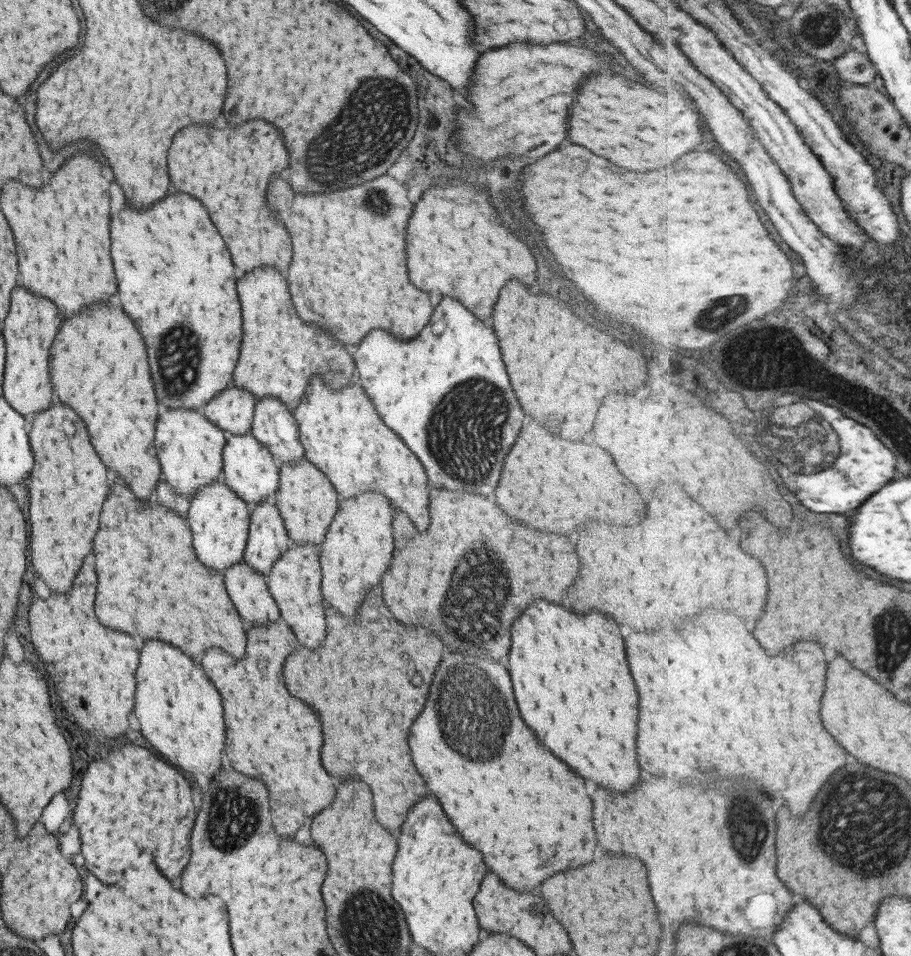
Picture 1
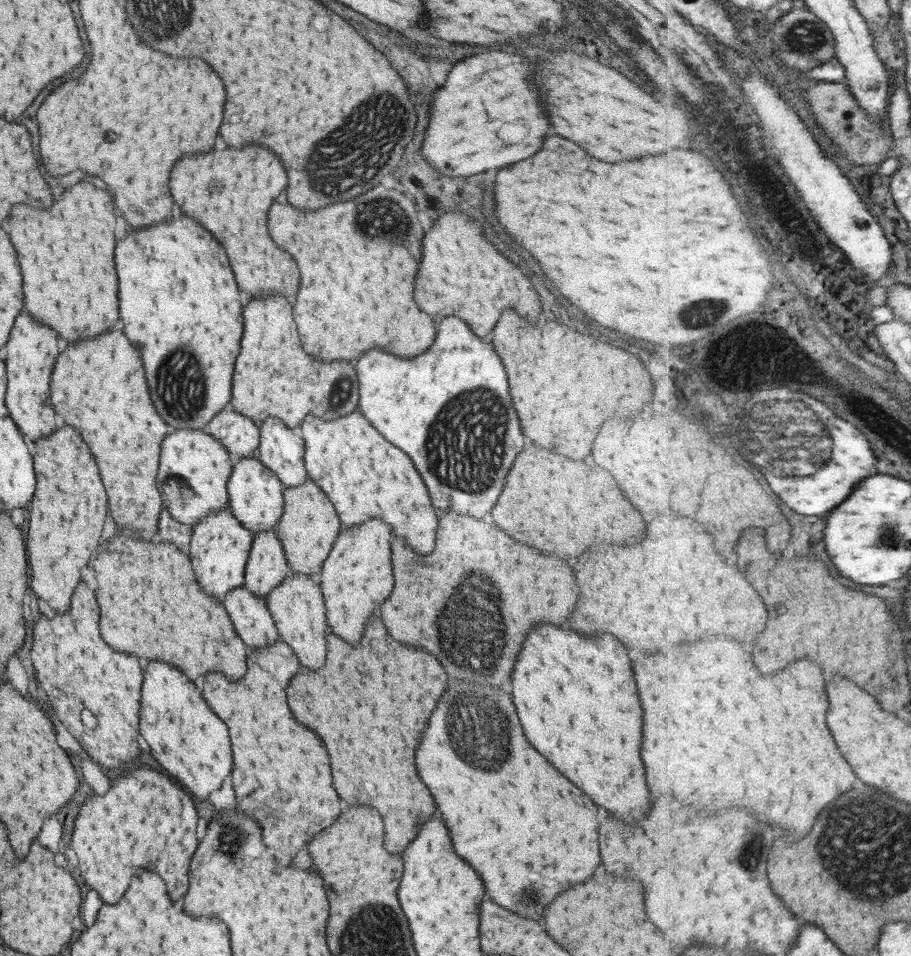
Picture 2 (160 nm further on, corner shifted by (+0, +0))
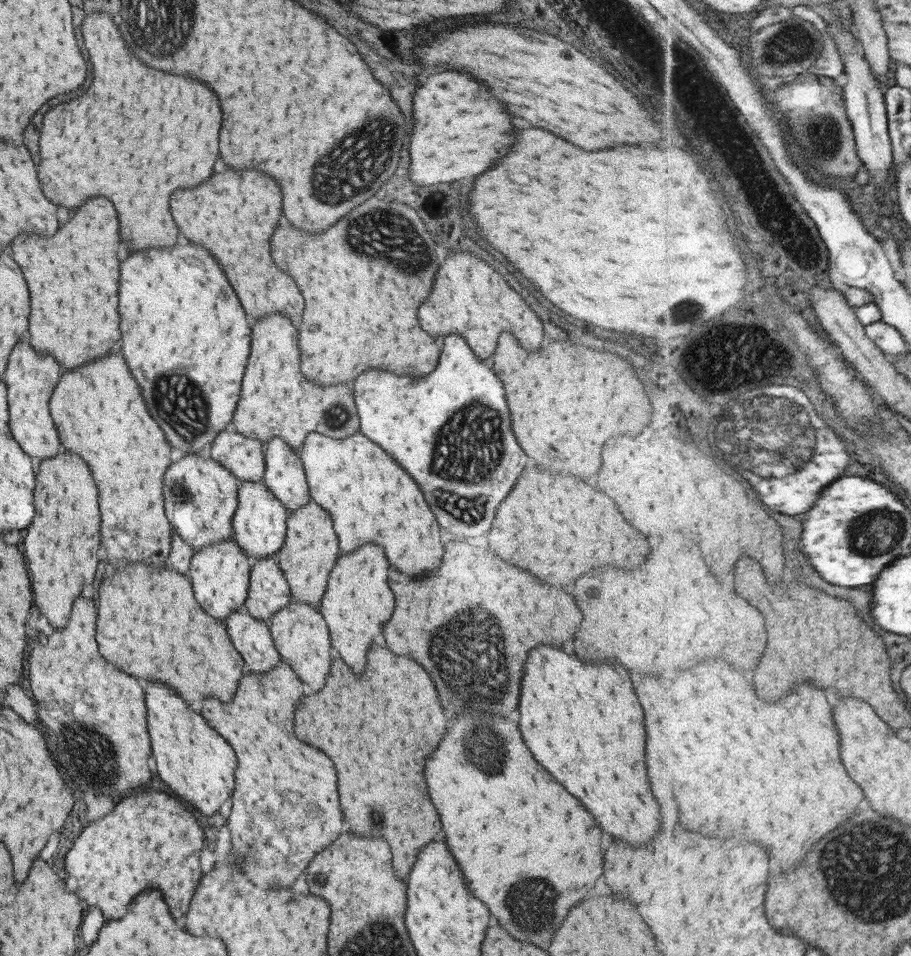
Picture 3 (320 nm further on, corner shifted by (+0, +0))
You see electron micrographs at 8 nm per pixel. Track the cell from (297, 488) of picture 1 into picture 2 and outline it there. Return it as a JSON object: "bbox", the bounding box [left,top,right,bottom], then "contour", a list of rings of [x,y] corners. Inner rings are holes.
{"bbox":[275,478,339,574],"contour":[[[307,478],[299,486],[288,486],[283,489],[284,500],[282,514],[275,526],[276,537],[279,539],[286,565],[289,572],[299,574],[317,574],[323,560],[337,538],[339,532],[339,520],[335,516],[335,510],[327,498],[323,498],[317,485]]]}

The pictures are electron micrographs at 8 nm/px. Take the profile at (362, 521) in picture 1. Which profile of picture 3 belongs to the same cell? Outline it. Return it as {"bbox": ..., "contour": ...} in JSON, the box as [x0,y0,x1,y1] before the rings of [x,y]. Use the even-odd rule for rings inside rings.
{"bbox":[319,544,393,674],"contour":[[[373,544],[361,546],[359,550],[337,558],[327,580],[327,590],[319,604],[319,614],[329,628],[331,646],[357,674],[363,672],[365,652],[373,638],[381,634],[383,624],[389,620],[393,610],[393,594],[387,586],[387,568],[389,566],[383,558],[383,552]]]}

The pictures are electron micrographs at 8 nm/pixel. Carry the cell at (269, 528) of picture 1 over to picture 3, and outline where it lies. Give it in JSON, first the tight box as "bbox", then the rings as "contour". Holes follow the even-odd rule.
{"bbox":[243,555,290,622],"contour":[[[273,555],[251,563],[243,608],[257,620],[267,622],[290,601],[290,592]]]}

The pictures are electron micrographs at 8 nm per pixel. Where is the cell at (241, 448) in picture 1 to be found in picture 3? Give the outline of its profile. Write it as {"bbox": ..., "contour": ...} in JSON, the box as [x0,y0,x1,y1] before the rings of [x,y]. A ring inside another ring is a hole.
{"bbox":[232,481,288,562],"contour":[[[239,481],[237,494],[236,509],[232,518],[232,538],[252,562],[274,556],[285,540],[288,515],[286,508],[267,490],[262,481]]]}

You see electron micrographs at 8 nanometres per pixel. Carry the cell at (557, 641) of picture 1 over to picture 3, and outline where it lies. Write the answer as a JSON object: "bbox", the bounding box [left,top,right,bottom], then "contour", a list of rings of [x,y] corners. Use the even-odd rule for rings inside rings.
{"bbox":[519,646,679,844],"contour":[[[537,646],[535,650],[529,652],[527,656],[527,662],[525,662],[525,672],[523,672],[523,678],[521,678],[521,696],[519,696],[519,732],[521,732],[521,738],[525,742],[525,746],[529,748],[531,756],[535,758],[535,762],[539,762],[571,796],[575,796],[589,812],[591,816],[595,818],[597,824],[603,824],[601,830],[617,840],[627,840],[629,844],[647,844],[659,824],[677,824],[679,822],[679,814],[663,814],[663,810],[679,810],[677,806],[677,800],[675,800],[675,792],[665,792],[663,788],[649,788],[649,782],[647,782],[647,772],[645,772],[645,764],[643,764],[643,744],[645,744],[645,732],[643,732],[643,716],[641,716],[641,706],[637,704],[637,698],[633,694],[633,688],[631,688],[631,682],[629,682],[629,676],[627,672],[617,666],[617,664],[611,664],[611,662],[603,662],[603,664],[583,664],[581,660],[577,660],[573,654],[567,656],[563,654],[561,650],[555,650],[555,648],[549,648],[549,646]]]}

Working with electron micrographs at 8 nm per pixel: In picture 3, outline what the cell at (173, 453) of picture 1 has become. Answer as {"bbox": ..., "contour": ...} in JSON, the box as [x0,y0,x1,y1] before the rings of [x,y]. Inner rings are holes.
{"bbox":[163,452,238,552],"contour":[[[196,452],[183,456],[167,468],[163,476],[165,516],[173,532],[189,545],[193,552],[232,536],[232,518],[237,504],[238,479],[226,468]]]}

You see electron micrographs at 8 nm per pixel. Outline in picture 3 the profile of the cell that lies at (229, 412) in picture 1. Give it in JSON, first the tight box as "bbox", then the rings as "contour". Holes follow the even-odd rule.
{"bbox":[209,426,264,482],"contour":[[[227,426],[209,445],[211,460],[218,462],[223,468],[239,481],[260,482],[264,473],[264,446],[254,438],[247,438],[239,434],[233,426]]]}

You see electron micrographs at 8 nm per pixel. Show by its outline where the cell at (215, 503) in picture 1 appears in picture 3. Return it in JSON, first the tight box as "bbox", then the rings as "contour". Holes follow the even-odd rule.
{"bbox":[189,536,252,624],"contour":[[[228,536],[220,542],[200,548],[192,555],[190,562],[189,578],[191,578],[191,588],[193,588],[197,604],[207,614],[211,614],[213,618],[225,624],[227,616],[243,607],[252,561],[246,557],[246,552],[237,546],[234,538]]]}

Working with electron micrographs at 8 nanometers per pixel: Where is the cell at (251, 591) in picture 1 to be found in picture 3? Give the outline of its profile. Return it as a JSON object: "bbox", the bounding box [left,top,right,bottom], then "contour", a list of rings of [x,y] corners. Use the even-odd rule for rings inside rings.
{"bbox":[225,607,279,674],"contour":[[[242,607],[227,616],[225,624],[231,644],[251,674],[270,672],[279,662],[267,622],[253,618]]]}

